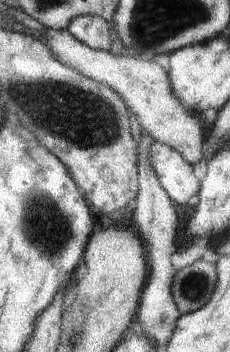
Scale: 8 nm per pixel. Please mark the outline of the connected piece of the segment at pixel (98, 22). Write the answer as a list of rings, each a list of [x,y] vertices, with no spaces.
[[[80,16],[72,20],[67,29],[77,40],[95,50],[111,50],[112,24],[100,16]]]

